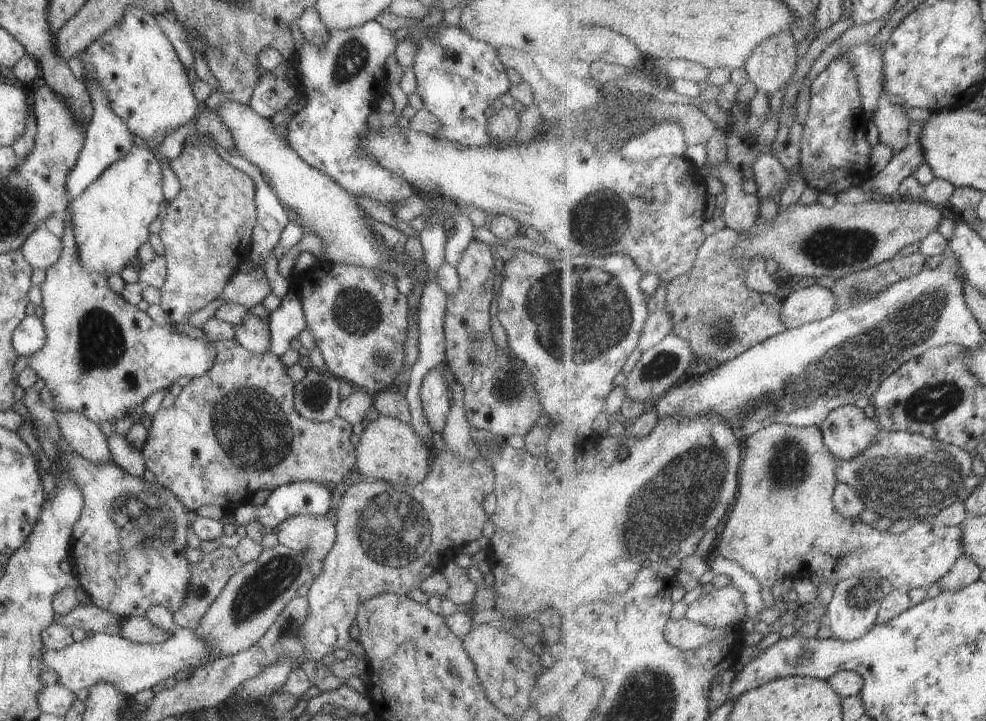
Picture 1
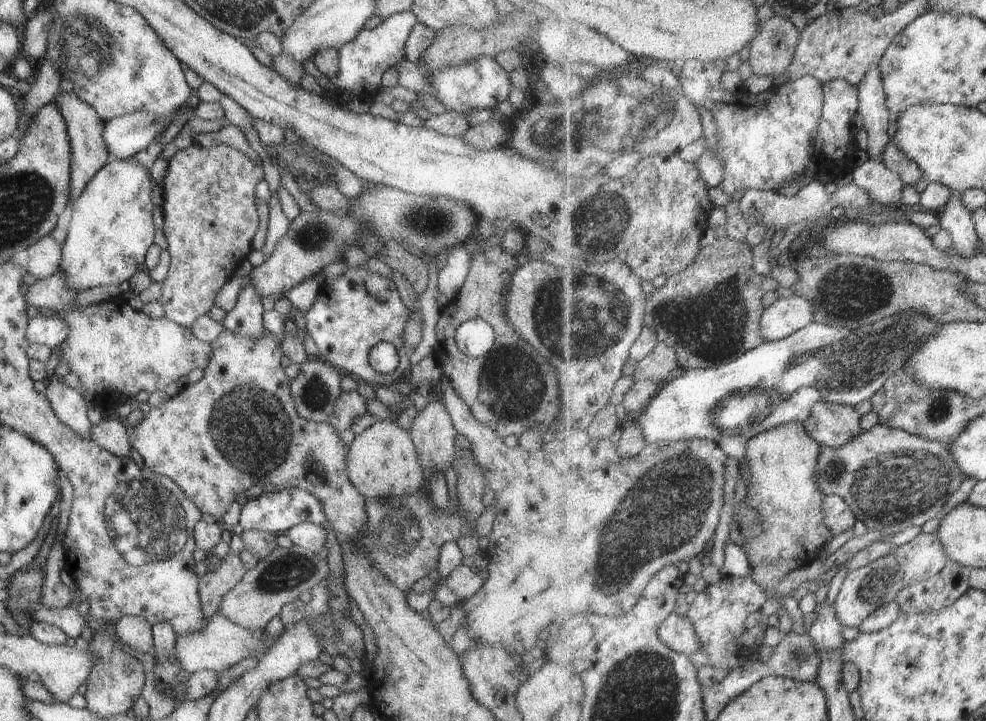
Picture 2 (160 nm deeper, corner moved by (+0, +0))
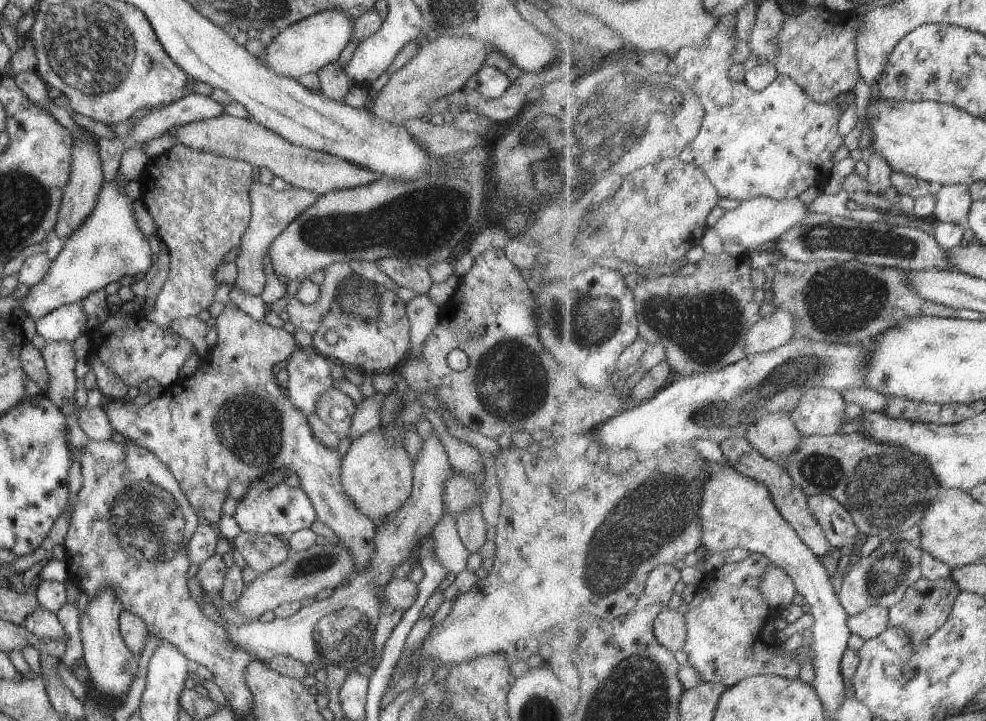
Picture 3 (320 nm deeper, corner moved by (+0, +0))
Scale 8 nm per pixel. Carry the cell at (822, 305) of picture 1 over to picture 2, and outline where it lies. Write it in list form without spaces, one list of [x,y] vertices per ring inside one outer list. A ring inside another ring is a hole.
[[[805,297],[779,298],[764,310],[761,330],[766,342],[780,341],[814,322],[815,303]]]

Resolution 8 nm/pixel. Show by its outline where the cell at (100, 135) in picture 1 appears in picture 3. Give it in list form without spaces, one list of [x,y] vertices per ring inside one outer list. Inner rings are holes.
[[[187,94],[137,120],[125,138],[126,144],[143,144],[167,133],[174,126],[216,117],[222,114],[223,107],[209,95]]]

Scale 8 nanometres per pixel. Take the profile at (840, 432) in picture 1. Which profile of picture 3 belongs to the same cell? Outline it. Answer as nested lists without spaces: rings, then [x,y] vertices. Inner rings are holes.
[[[829,387],[805,389],[796,410],[789,412],[803,437],[837,435],[845,424],[847,404],[843,396]]]

